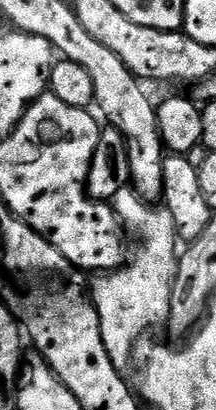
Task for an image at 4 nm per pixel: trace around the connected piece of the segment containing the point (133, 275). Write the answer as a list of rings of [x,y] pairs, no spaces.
[[[132,187],[122,188],[120,194],[114,196],[112,207],[121,220],[123,229],[130,234],[135,232],[142,239],[142,245],[139,246],[135,256],[133,253],[132,262],[117,268],[114,272],[95,275],[92,280],[92,295],[96,310],[100,314],[100,334],[104,338],[104,350],[108,350],[108,358],[112,358],[112,362],[119,370],[126,370],[134,360],[134,347],[137,346],[138,339],[149,328],[154,328],[157,324],[165,325],[170,316],[170,295],[174,289],[174,279],[178,269],[180,240],[172,222],[172,214],[168,209],[142,200],[140,194]]]

